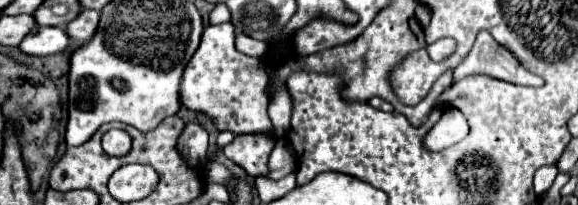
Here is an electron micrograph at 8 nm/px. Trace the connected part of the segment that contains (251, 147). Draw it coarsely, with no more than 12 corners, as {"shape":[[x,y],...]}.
{"shape":[[237,135],[225,157],[249,175],[267,175],[269,135]]}

